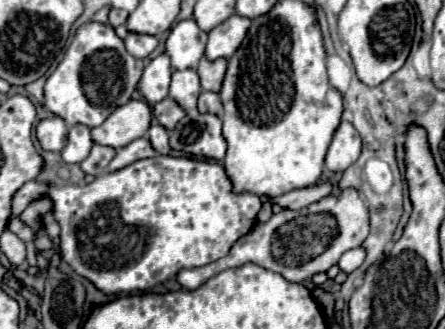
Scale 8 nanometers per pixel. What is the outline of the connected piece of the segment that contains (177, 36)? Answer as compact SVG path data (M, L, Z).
M194 19L180 21L166 39L166 55L174 69L196 69L204 55L208 35L200 31Z

